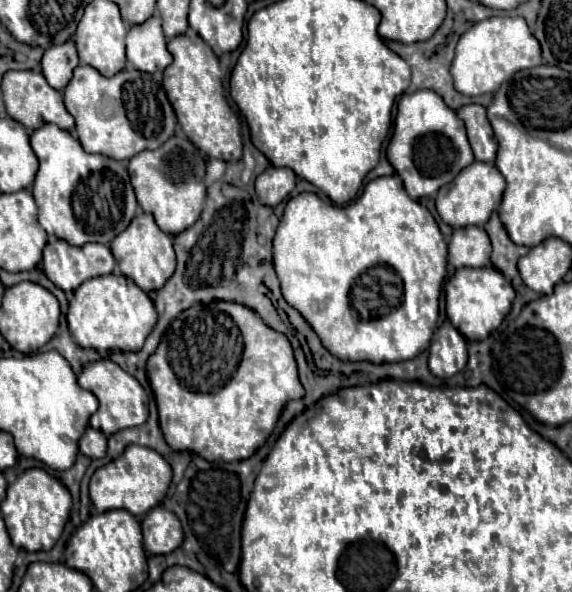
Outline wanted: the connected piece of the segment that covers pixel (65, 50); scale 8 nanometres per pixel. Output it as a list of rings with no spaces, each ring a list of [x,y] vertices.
[[[74,42],[54,44],[50,46],[42,56],[42,74],[48,80],[48,84],[56,90],[64,90],[70,82],[70,76],[74,68],[78,66],[78,54]]]

